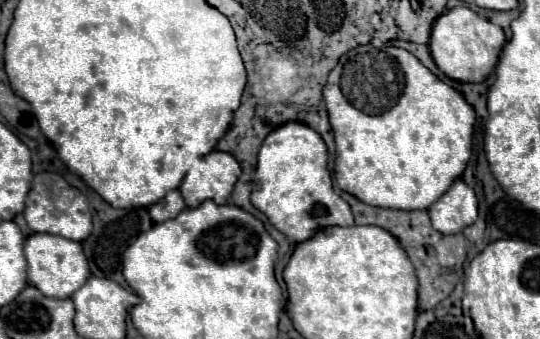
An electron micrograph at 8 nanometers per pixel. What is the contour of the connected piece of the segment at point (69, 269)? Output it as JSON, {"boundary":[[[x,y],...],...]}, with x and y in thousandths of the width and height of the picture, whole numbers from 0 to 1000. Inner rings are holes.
{"boundary":[[[59,687],[48,705],[44,746],[52,770],[52,835],[74,853],[85,876],[126,882],[167,817],[159,752],[152,740],[152,723],[141,711],[130,711],[107,693],[89,693],[89,687]]]}

